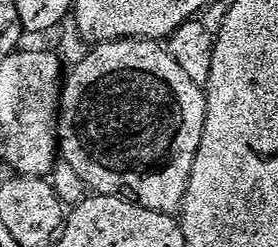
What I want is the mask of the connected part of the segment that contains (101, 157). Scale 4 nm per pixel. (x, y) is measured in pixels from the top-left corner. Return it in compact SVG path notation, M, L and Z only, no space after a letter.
M119 37L113 41L97 41L87 50L85 57L80 62L73 64L67 70L66 76L63 78L56 119L58 153L63 161L70 163L70 167L74 167L78 179L82 179L84 186L93 194L120 195L127 191L137 205L159 213L176 215L179 214L180 206L184 204L190 169L194 167L194 155L198 151L198 143L202 143L205 111L204 89L198 83L194 83L194 79L190 79L183 73L182 67L178 67L178 63L174 63L174 55L170 55L160 41L146 41L143 37Z

